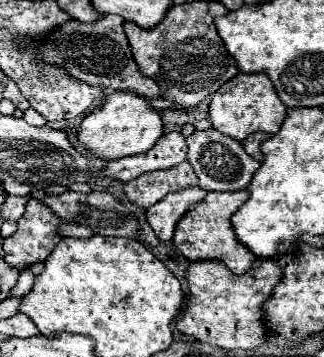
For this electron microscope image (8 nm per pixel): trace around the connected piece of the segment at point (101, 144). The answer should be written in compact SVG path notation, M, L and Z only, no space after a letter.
M124 90L124 92L112 92L102 106L94 108L94 112L90 112L82 120L78 138L98 158L118 160L124 156L148 152L162 134L164 134L162 118L158 110L154 110L148 104L148 98L142 98L132 90Z

